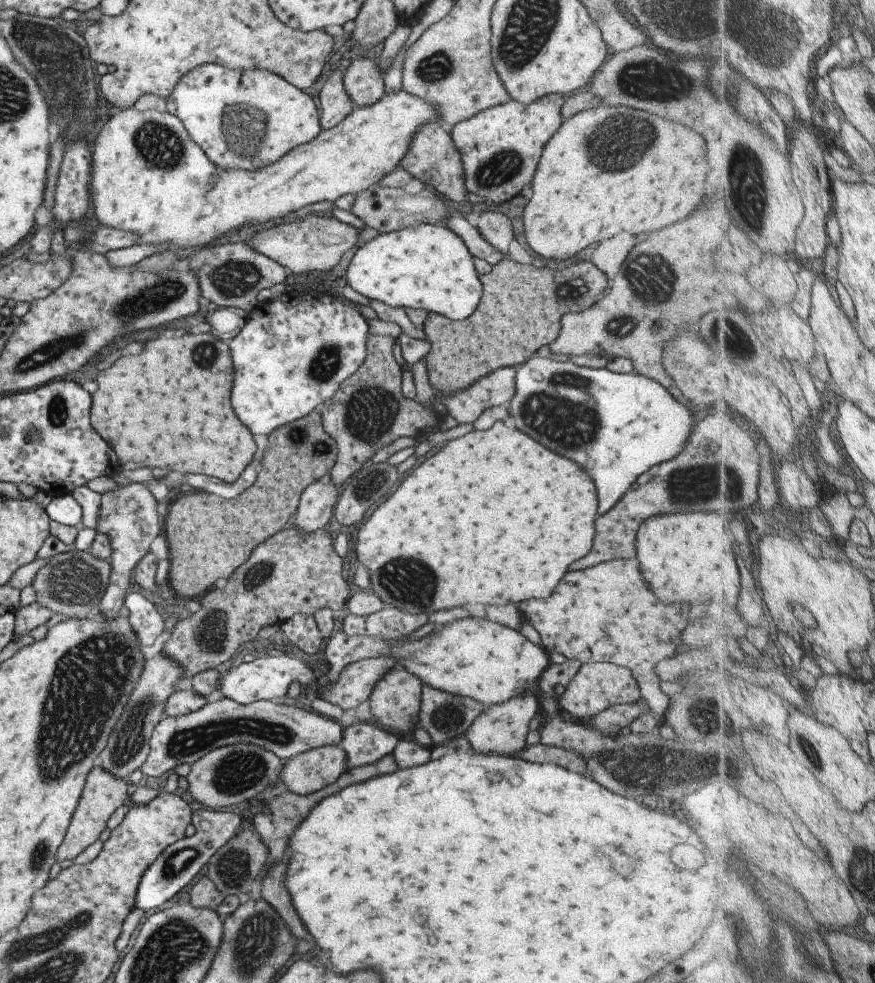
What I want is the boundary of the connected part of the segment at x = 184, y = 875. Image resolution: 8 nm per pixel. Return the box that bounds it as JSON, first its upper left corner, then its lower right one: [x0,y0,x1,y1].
[135,808,244,911]

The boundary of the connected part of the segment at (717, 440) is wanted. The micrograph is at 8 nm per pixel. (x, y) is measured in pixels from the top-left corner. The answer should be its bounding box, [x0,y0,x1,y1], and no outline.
[569,414,764,570]

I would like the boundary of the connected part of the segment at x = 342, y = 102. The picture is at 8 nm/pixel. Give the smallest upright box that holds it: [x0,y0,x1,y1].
[320,69,355,131]

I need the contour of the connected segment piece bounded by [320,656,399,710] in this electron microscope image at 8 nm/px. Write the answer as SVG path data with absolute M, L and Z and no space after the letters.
M394 656L354 661L340 672L336 680L328 682L320 690L320 696L343 710L357 708L364 700L369 699L374 686L382 680L382 676L386 676L386 672L390 672L392 668L398 667Z

